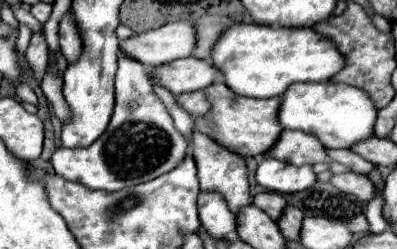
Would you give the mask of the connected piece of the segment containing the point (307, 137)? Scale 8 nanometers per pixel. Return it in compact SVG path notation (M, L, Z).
M282 130L280 138L276 140L276 144L264 152L260 158L276 158L294 166L302 166L302 164L316 164L316 162L328 162L330 170L340 174L340 172L350 172L348 168L344 168L344 164L332 162L326 154L326 148L322 146L322 142L306 132L298 132L298 130Z

